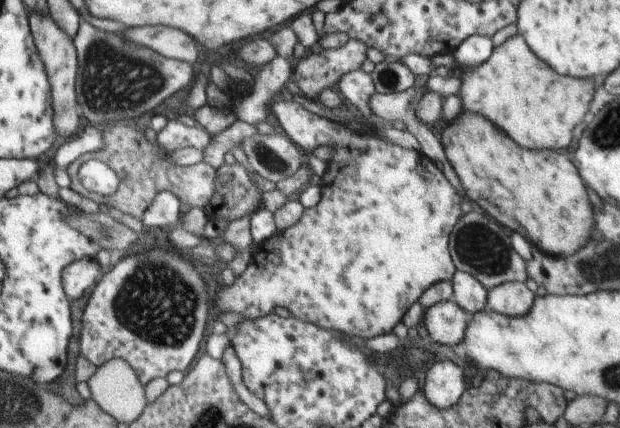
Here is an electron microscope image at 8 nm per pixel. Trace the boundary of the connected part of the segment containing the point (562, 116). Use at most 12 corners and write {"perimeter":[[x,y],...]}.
{"perimeter":[[519,33],[464,72],[462,110],[527,148],[565,148],[593,82]]}

